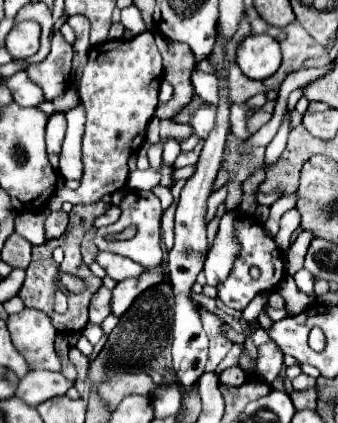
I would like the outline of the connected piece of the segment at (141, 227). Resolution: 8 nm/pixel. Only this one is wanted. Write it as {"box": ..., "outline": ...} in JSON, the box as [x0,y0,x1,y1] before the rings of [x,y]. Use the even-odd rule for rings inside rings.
{"box":[95,192,163,268],"outline":[[[129,192],[125,194],[125,198],[121,200],[119,208],[123,210],[117,222],[112,225],[101,227],[95,234],[95,246],[99,250],[111,250],[117,254],[123,254],[131,260],[135,260],[137,264],[145,266],[145,268],[153,268],[159,266],[163,260],[163,252],[161,252],[161,238],[159,238],[159,218],[161,218],[161,204],[159,198],[153,192]],[[129,225],[137,226],[137,236],[131,240],[115,240],[115,242],[107,242],[105,234],[114,234],[122,232]]]}

